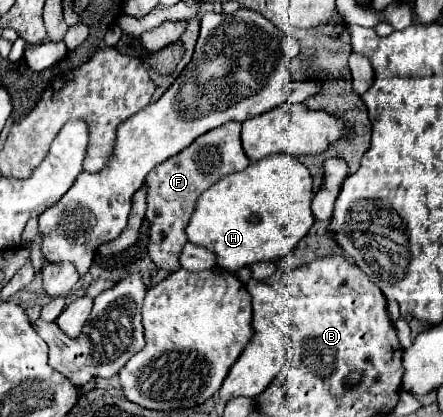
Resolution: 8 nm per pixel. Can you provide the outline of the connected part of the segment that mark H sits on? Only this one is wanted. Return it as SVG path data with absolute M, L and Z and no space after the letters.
M273 154L257 162L251 162L243 172L221 178L215 186L203 192L189 220L187 236L189 242L193 242L195 246L215 252L217 264L229 272L235 272L241 266L251 266L263 260L275 262L287 256L315 224L315 218L311 214L311 200L313 200L313 184L309 170L289 154Z

